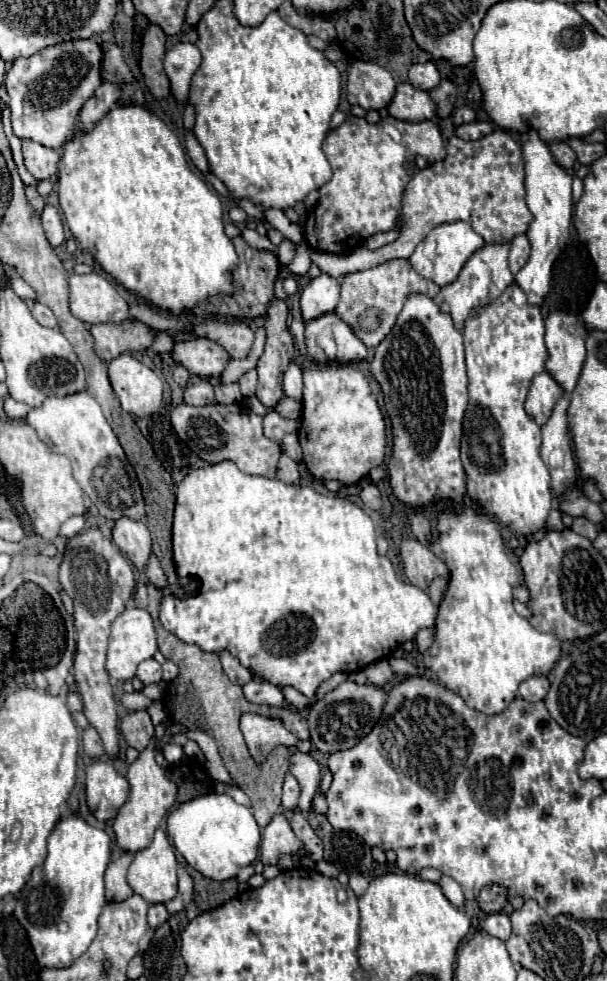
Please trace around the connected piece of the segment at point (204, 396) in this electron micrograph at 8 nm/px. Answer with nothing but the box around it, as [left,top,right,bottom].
[185,380,215,406]

